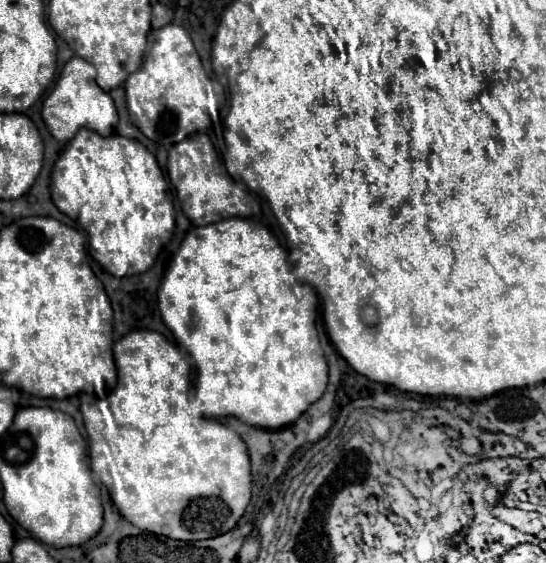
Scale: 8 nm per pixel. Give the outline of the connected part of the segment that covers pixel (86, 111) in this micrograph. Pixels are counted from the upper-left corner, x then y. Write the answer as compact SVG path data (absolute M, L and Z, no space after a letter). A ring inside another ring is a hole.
M72 57L64 65L64 69L56 81L56 87L52 89L52 93L42 103L42 119L46 123L46 129L50 131L50 135L56 141L68 143L80 127L94 129L96 133L102 133L104 137L116 133L118 113L116 113L114 101L106 91L102 91L96 85L94 77L96 77L94 65L90 65L82 57Z

